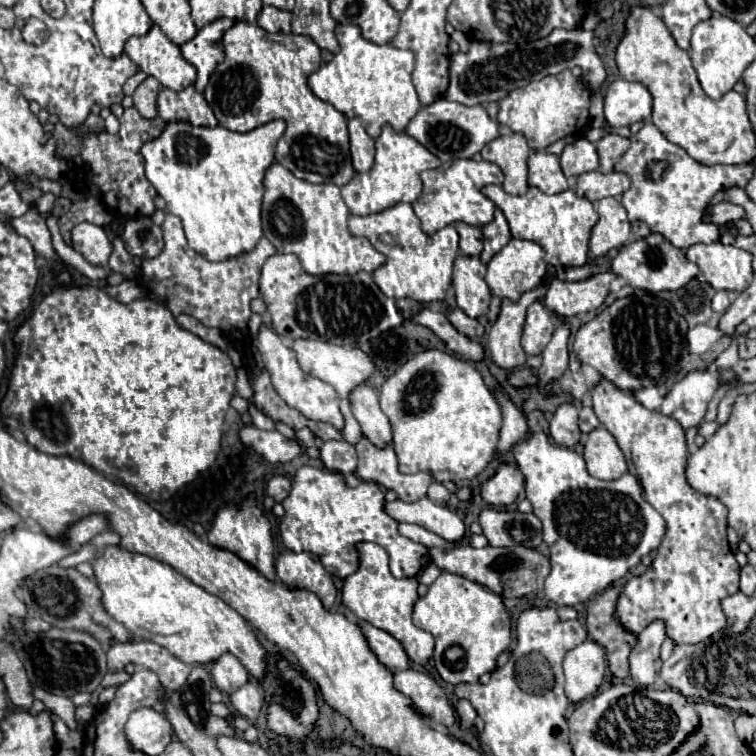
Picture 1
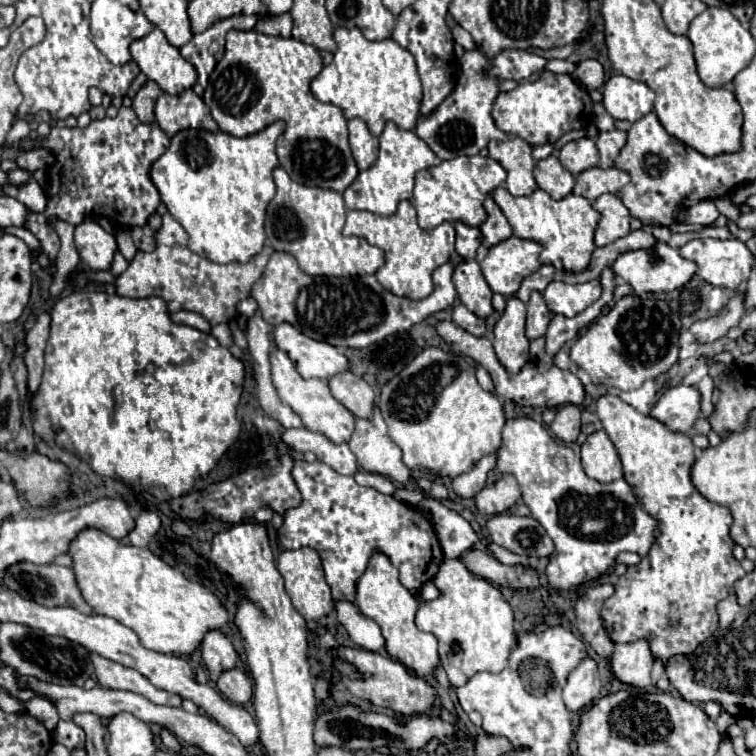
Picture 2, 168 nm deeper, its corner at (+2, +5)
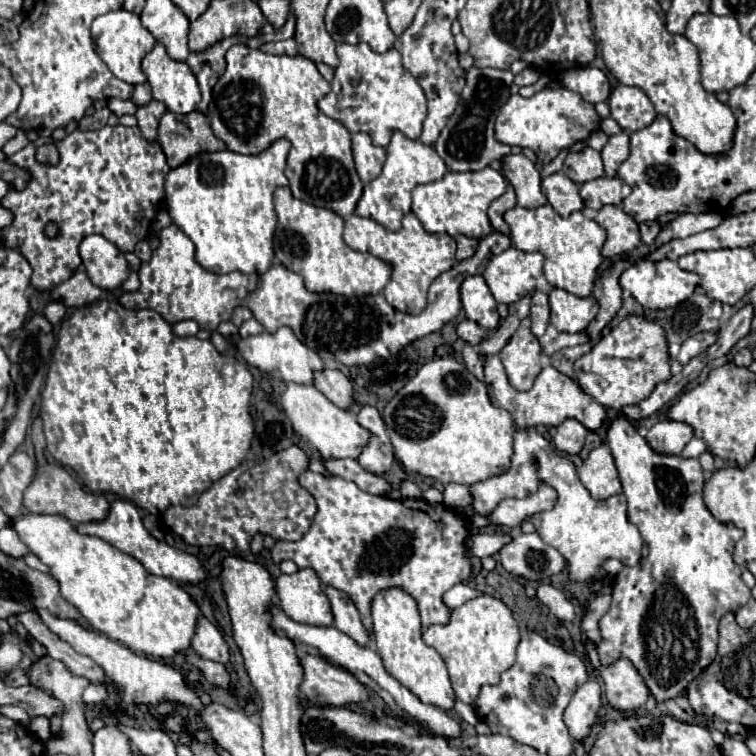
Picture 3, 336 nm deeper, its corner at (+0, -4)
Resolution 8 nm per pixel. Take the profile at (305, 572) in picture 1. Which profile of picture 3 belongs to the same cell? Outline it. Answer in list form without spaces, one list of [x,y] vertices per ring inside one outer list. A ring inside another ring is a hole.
[[[313,568],[281,574],[275,582],[281,610],[295,622],[311,626],[333,626],[333,614],[321,580]]]

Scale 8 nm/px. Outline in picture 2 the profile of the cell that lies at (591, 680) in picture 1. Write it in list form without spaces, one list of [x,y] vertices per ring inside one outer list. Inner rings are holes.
[[[585,657],[577,669],[569,673],[567,685],[563,689],[563,701],[569,711],[579,711],[599,697],[601,679],[597,663],[591,657]]]

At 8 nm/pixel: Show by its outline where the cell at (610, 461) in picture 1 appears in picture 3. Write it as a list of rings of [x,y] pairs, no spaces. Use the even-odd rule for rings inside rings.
[[[607,444],[593,448],[589,452],[589,458],[577,470],[577,474],[593,498],[605,500],[609,496],[621,494],[619,472],[615,468],[615,462]]]

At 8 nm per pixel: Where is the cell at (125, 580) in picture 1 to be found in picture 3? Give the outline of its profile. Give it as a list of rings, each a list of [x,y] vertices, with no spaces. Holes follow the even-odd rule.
[[[19,516],[13,528],[27,548],[51,568],[51,576],[61,584],[61,596],[87,618],[93,630],[115,638],[135,654],[153,658],[171,658],[191,646],[201,608],[177,582],[149,574],[137,558],[97,536],[79,534],[63,516]]]

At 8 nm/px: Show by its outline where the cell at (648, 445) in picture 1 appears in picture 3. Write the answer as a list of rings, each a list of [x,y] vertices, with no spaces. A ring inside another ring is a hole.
[[[617,416],[609,428],[607,428],[607,444],[609,444],[609,450],[615,458],[615,466],[619,470],[619,478],[621,478],[621,484],[623,484],[623,494],[627,496],[627,502],[629,502],[629,508],[627,508],[627,514],[629,514],[629,520],[639,528],[641,536],[643,536],[643,556],[641,556],[641,562],[637,568],[625,568],[617,574],[615,578],[615,584],[613,584],[613,602],[611,602],[611,608],[609,612],[599,620],[599,630],[601,630],[601,642],[597,646],[597,652],[599,652],[599,658],[601,658],[601,664],[611,664],[615,662],[615,658],[629,658],[635,668],[639,670],[639,674],[643,674],[645,678],[645,684],[647,688],[651,690],[651,694],[657,698],[657,702],[663,702],[667,698],[673,698],[673,696],[679,696],[679,694],[685,694],[687,692],[687,684],[697,678],[715,658],[717,654],[717,628],[719,628],[719,618],[725,614],[725,612],[735,612],[739,606],[743,606],[743,602],[747,602],[751,598],[751,588],[747,588],[747,584],[741,580],[741,568],[733,562],[733,546],[735,542],[743,536],[743,530],[733,526],[733,524],[723,524],[719,520],[713,518],[713,514],[707,510],[707,506],[703,504],[703,470],[701,470],[701,464],[697,458],[683,458],[683,456],[667,456],[667,454],[659,454],[655,452],[649,442],[637,432],[635,424],[631,420],[627,420],[625,416]]]

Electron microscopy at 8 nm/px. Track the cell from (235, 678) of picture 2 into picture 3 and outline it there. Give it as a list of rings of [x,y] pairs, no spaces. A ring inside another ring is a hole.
[[[191,648],[187,650],[187,662],[193,664],[193,666],[197,666],[197,668],[201,668],[203,676],[205,676],[211,684],[215,684],[215,686],[219,686],[219,688],[225,688],[225,690],[231,688],[231,678],[229,678],[229,672],[225,670],[223,664],[211,662],[211,660],[203,660],[203,658],[199,658],[195,652],[191,652]]]

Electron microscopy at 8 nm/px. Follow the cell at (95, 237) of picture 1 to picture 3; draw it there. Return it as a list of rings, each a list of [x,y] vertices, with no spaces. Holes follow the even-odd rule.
[[[85,236],[79,244],[79,256],[91,282],[103,290],[115,290],[129,276],[125,256],[103,236]]]

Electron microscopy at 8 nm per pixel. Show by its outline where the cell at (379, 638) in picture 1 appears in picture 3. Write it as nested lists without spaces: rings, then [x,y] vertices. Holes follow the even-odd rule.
[[[325,588],[325,594],[331,600],[331,608],[333,608],[333,616],[335,616],[335,628],[345,632],[359,646],[369,646],[371,644],[371,634],[361,624],[359,612],[353,606],[353,602],[347,598],[347,594],[343,594],[335,588]]]

